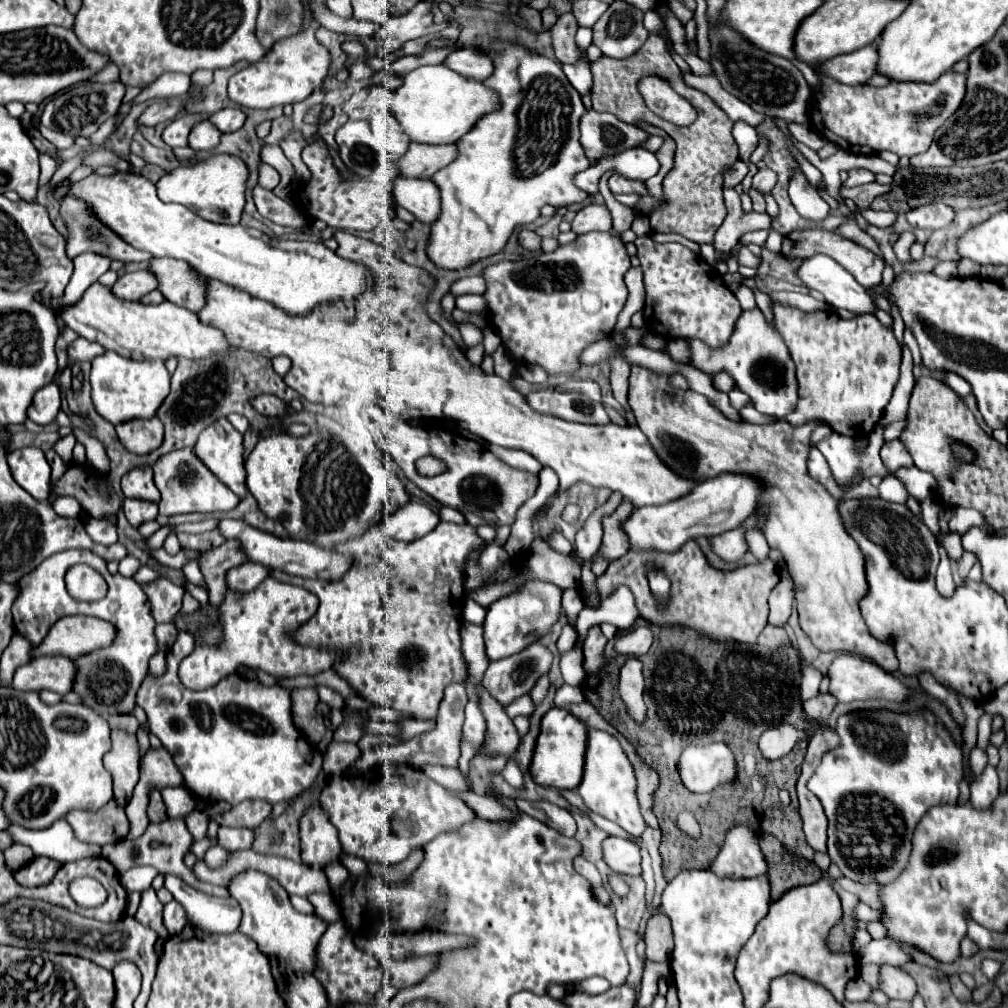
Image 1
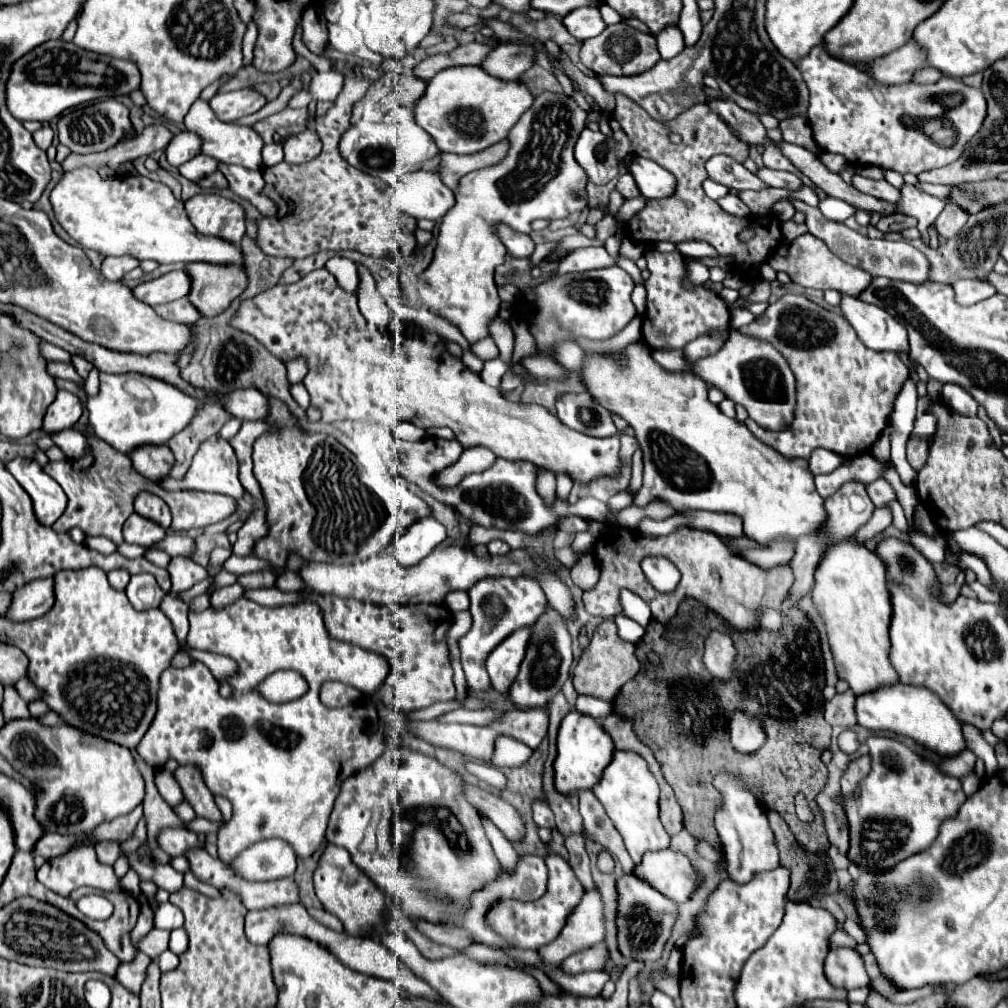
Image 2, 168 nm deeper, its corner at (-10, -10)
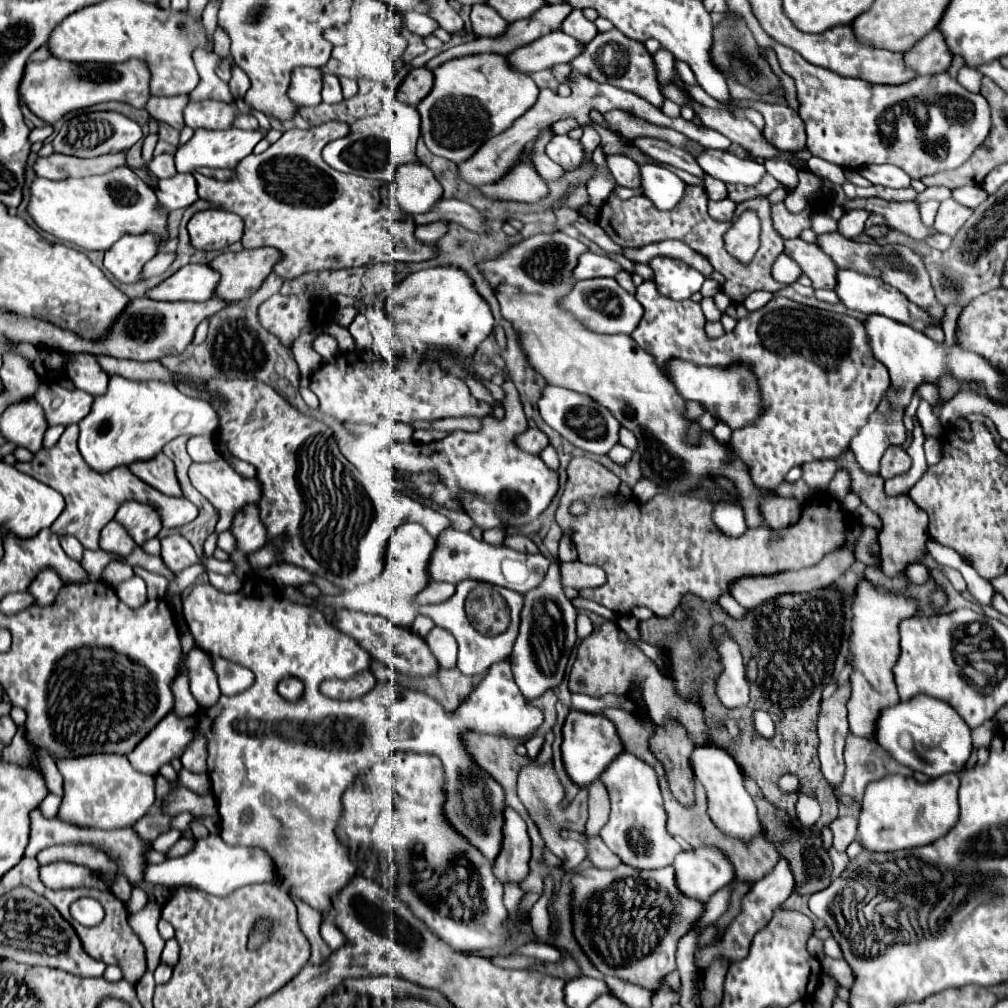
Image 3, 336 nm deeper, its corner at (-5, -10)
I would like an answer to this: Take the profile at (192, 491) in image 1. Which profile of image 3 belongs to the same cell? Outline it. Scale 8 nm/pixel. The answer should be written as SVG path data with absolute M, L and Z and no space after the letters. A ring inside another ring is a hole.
M78 424L68 426L54 448L50 448L50 450L42 448L34 456L32 462L18 462L16 464L16 468L20 472L34 476L36 480L52 486L54 490L58 490L64 496L66 508L56 518L56 522L50 526L50 530L54 534L58 534L58 536L62 536L62 534L78 536L78 540L82 542L84 548L98 550L100 548L100 544L98 544L100 530L114 518L116 510L126 500L140 500L144 504L154 506L158 510L158 514L162 516L164 528L184 526L184 524L192 522L198 516L198 508L190 500L186 500L184 496L178 496L178 498L176 496L166 496L166 494L154 490L146 482L136 478L126 466L118 466L118 468L114 468L110 472L102 472L102 474L98 474L96 470L90 470L90 466L86 466L80 450L78 450L78 434L80 434Z

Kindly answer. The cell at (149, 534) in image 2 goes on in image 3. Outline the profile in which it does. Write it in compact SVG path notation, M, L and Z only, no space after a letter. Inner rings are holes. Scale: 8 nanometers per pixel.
M116 520L108 522L108 526L102 530L100 548L106 550L106 552L116 552L116 554L122 554L122 556L130 556L136 546L138 544L134 542L134 538L130 538L128 530L118 526Z

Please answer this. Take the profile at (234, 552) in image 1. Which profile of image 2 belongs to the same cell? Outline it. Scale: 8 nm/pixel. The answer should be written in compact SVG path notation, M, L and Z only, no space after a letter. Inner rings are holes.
M267 396L267 400L269 400L269 414L265 422L271 422L275 428L257 438L253 444L253 474L263 490L269 532L267 536L257 541L253 555L269 562L271 570L239 576L239 584L245 590L274 586L276 581L274 571L285 566L291 552L297 552L305 562L339 562L339 564L361 562L371 554L381 554L391 546L397 534L401 534L407 526L411 526L411 522L417 522L419 518L431 514L429 506L419 496L409 492L405 486L397 486L389 474L385 476L385 480L381 478L369 484L363 466L343 444L339 444L329 434L315 434L303 430L293 418L293 414L289 414L289 408L283 402L271 396Z

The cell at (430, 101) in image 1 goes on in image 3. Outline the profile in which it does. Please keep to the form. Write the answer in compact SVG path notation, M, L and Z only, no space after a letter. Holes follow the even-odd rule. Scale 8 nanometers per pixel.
M478 54L478 58L456 58L434 70L434 86L418 104L422 138L428 150L452 162L468 160L486 140L504 132L538 98L538 86L528 74L510 70L504 56Z

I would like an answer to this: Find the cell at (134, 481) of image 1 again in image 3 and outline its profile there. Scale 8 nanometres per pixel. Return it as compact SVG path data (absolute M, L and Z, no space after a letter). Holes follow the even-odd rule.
M124 502L116 512L116 520L128 530L138 546L162 530L160 514L154 510L154 506L142 502Z

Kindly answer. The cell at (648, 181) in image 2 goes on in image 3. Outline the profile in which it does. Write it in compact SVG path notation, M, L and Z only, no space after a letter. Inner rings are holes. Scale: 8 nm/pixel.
M644 164L640 166L640 186L644 196L650 198L656 208L672 210L680 202L686 184L664 166Z

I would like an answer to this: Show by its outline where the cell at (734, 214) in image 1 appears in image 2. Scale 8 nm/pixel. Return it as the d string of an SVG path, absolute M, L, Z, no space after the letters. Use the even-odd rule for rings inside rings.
M727 194L725 198L717 200L717 204L719 204L725 212L731 212L733 216L749 216L749 208L747 208L735 194Z

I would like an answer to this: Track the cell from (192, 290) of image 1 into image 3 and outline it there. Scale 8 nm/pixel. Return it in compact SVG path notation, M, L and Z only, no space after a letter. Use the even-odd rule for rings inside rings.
M256 248L242 252L224 252L208 266L220 274L214 296L226 302L238 302L258 290L262 278L270 274L278 260L278 250Z

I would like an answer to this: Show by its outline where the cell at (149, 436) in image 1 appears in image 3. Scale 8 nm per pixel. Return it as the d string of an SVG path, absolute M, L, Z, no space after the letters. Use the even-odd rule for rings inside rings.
M158 454L150 460L136 460L128 466L140 480L150 484L152 488L168 494L168 496L182 496L174 474L174 462L166 454Z

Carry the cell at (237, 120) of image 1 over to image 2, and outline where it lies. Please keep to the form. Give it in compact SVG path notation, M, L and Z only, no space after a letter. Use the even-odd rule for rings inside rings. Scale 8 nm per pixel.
M199 98L195 102L195 106L191 106L191 110L185 116L185 128L201 138L201 154L211 156L223 164L239 164L239 166L245 166L251 170L261 170L261 166L263 166L263 162L261 162L261 148L263 148L261 136L249 126L225 124L225 122L217 120L205 100Z

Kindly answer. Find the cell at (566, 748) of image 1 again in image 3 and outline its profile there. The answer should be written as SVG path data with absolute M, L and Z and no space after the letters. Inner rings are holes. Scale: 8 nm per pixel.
M570 710L562 726L562 760L570 780L584 788L590 786L606 770L606 766L622 752L622 742L616 734L616 726L602 714L586 714L580 710Z

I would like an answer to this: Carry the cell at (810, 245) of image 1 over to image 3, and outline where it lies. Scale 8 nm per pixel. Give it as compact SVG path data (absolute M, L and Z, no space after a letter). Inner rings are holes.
M792 238L784 242L784 252L798 262L802 272L812 280L814 290L834 290L836 280L836 264L830 256L826 256L816 244L808 244L800 238Z

